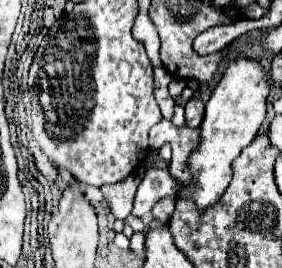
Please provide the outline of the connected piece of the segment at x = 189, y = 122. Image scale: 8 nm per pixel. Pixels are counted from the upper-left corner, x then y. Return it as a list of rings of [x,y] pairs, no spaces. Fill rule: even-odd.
[[[191,99],[185,103],[185,125],[189,129],[197,129],[203,121],[203,109],[205,109],[205,103],[199,101],[199,99]]]

